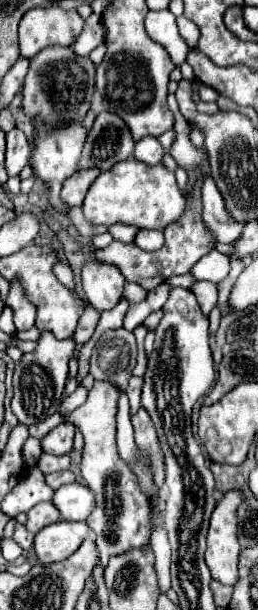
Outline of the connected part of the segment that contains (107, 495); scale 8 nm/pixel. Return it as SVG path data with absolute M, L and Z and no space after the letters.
M95 383L93 389L89 391L87 401L75 409L69 417L61 417L59 413L51 415L43 423L31 425L29 435L41 439L47 435L53 427L59 423L77 423L83 427L84 449L81 457L80 471L85 483L97 493L95 501L97 507L89 515L87 525L95 531L97 535L97 549L99 549L99 559L101 567L105 569L109 563L109 557L127 553L129 549L141 549L149 545L149 537L153 531L151 515L151 499L147 493L141 491L137 475L131 471L131 467L121 459L117 451L117 441L115 441L115 403L117 403L117 391L109 387L109 383Z

